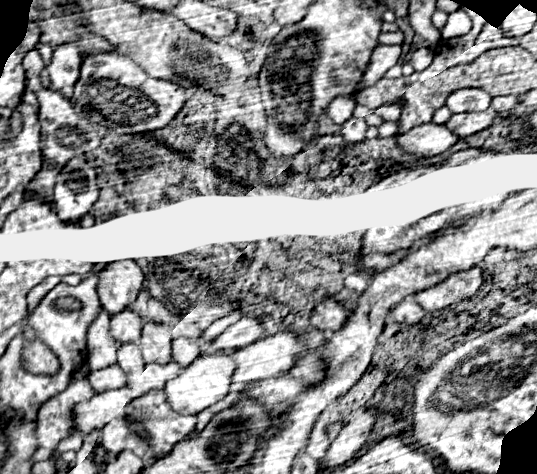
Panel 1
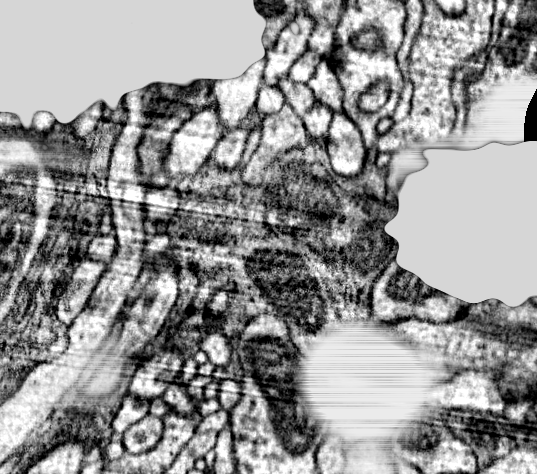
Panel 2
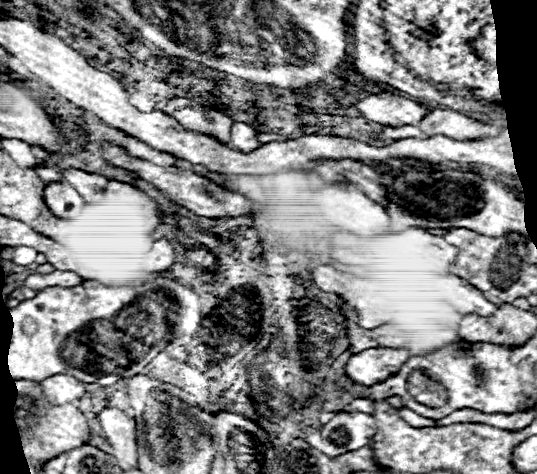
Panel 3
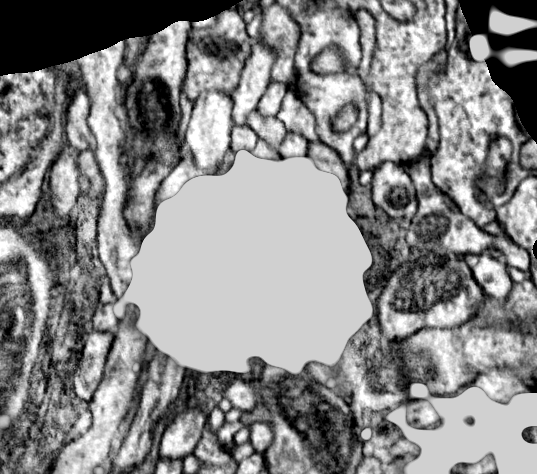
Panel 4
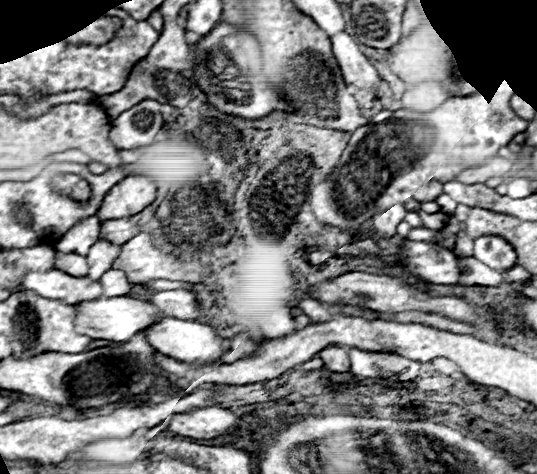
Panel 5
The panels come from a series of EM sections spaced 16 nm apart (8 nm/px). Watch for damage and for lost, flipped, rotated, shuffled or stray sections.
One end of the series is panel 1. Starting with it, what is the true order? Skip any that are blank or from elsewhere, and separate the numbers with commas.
1, 4, 2, 5, 3

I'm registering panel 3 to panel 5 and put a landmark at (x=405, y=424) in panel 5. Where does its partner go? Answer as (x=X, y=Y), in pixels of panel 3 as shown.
(x=193, y=55)

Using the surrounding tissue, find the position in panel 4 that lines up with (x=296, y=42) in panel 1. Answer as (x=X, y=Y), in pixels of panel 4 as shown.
(x=341, y=454)

